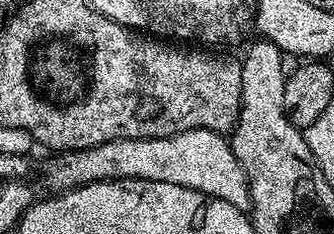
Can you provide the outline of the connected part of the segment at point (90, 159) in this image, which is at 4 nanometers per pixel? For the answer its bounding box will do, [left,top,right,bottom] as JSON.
[48,129,252,210]

